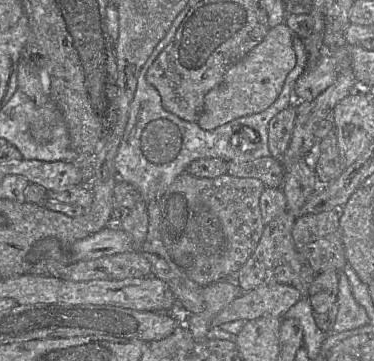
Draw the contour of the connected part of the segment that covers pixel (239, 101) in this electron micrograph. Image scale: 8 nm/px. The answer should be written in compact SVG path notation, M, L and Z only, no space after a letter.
M285 23L270 28L262 42L234 64L221 82L205 95L198 126L203 130L213 130L234 119L268 108L280 94L287 74L296 65L293 36L294 33Z

